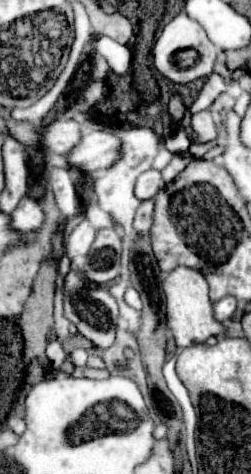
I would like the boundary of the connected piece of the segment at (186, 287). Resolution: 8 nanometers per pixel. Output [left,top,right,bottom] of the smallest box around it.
[163,266,227,348]

